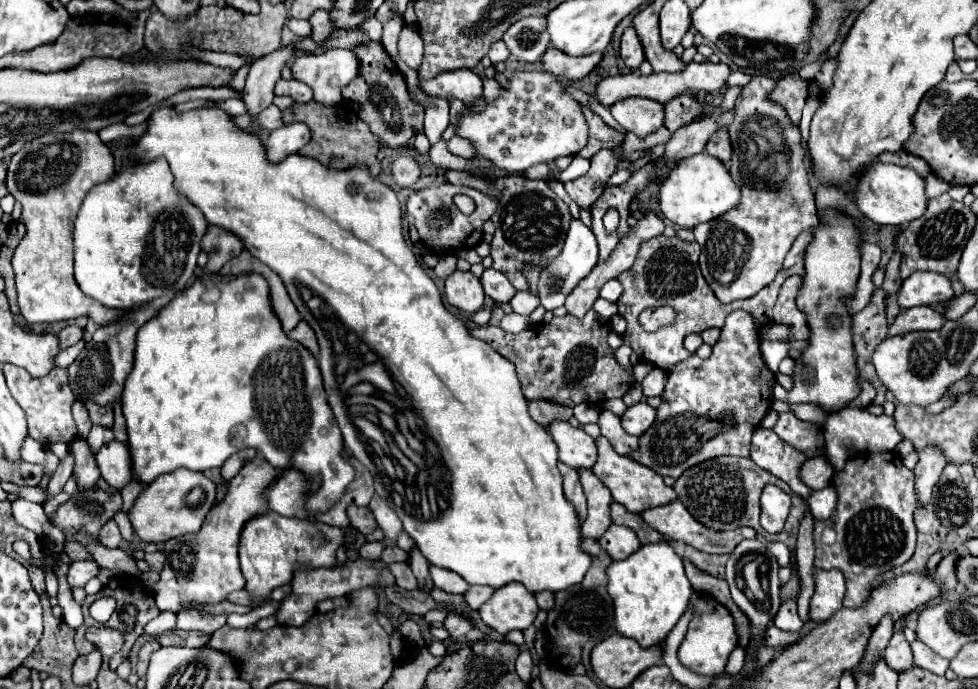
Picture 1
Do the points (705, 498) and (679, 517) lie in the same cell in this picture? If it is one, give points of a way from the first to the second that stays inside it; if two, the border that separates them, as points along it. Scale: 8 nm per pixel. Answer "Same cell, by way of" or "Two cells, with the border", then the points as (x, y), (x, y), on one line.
Two cells, with the border (677, 498), (692, 514), (692, 517), (708, 529), (728, 532), (735, 530), (735, 528), (746, 526), (752, 527), (753, 530), (756, 530), (757, 534)

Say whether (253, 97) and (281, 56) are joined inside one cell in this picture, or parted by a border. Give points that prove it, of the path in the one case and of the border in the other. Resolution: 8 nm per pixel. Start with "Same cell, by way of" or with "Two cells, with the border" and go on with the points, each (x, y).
Same cell, by way of (265, 77)

